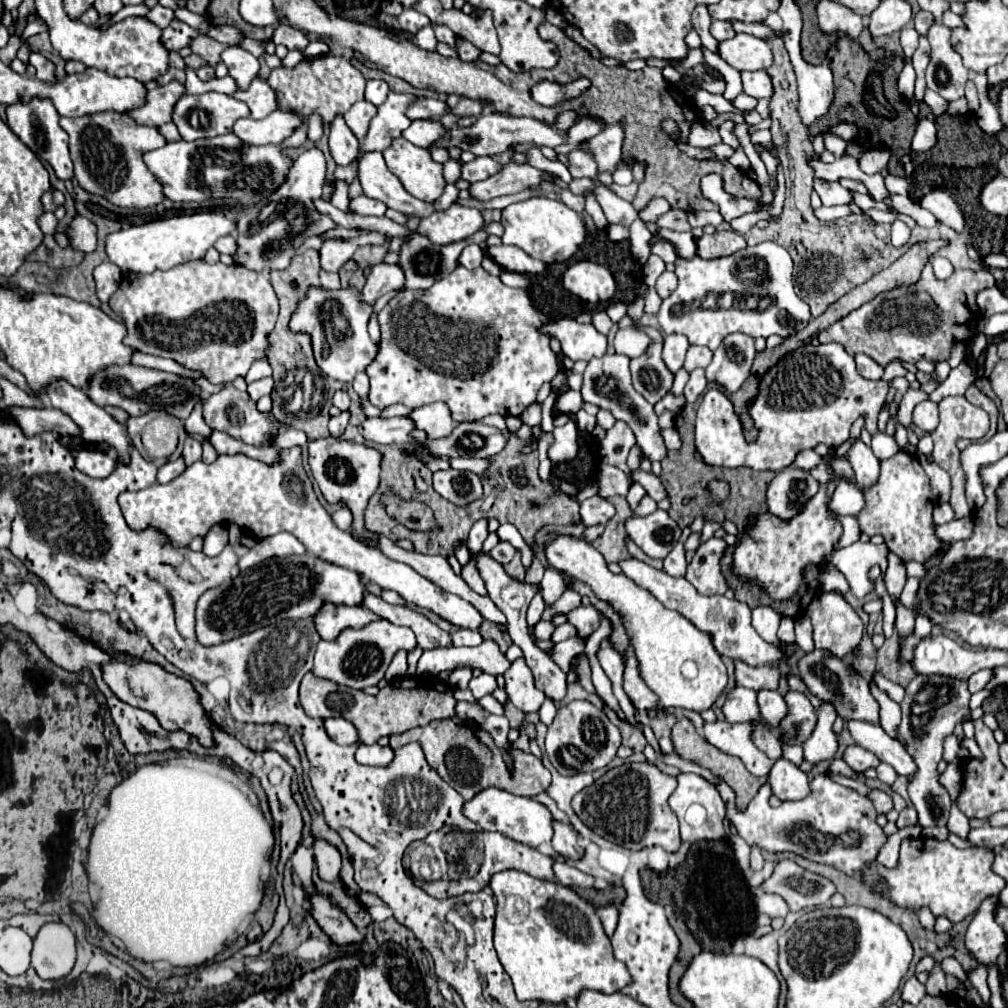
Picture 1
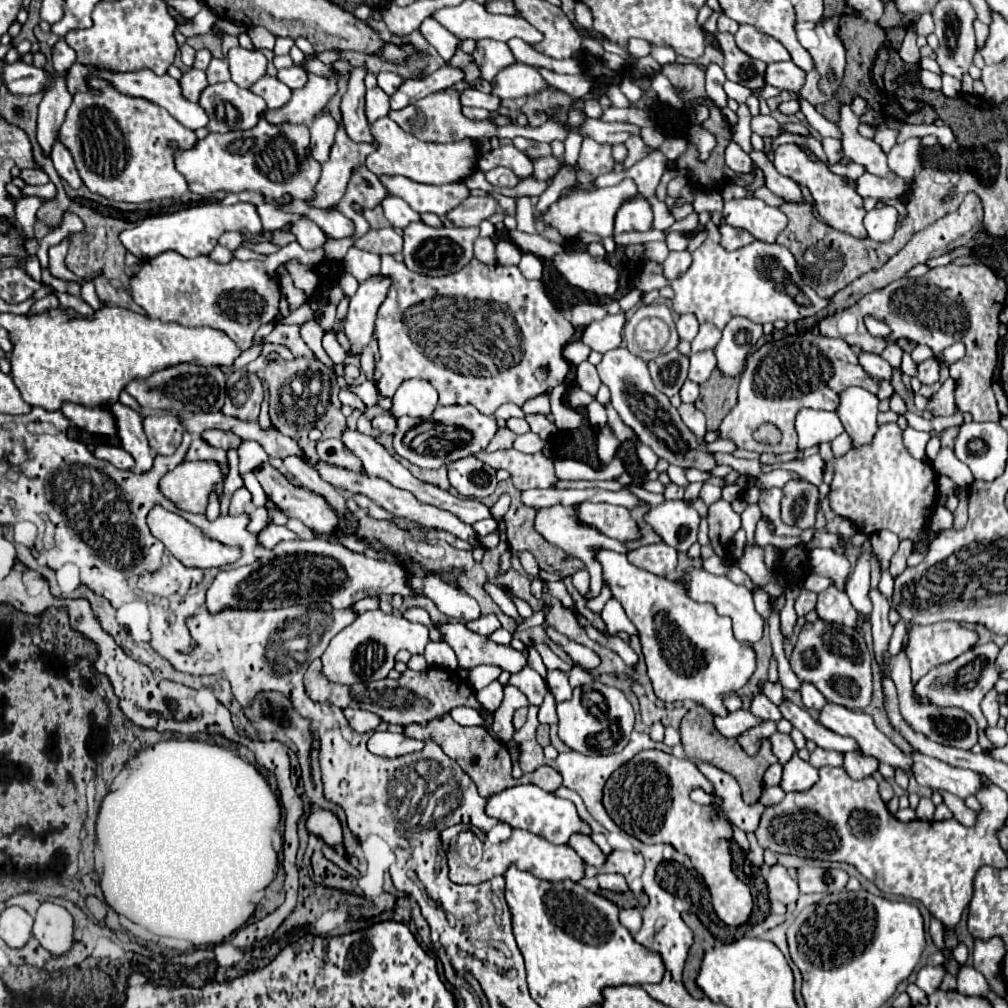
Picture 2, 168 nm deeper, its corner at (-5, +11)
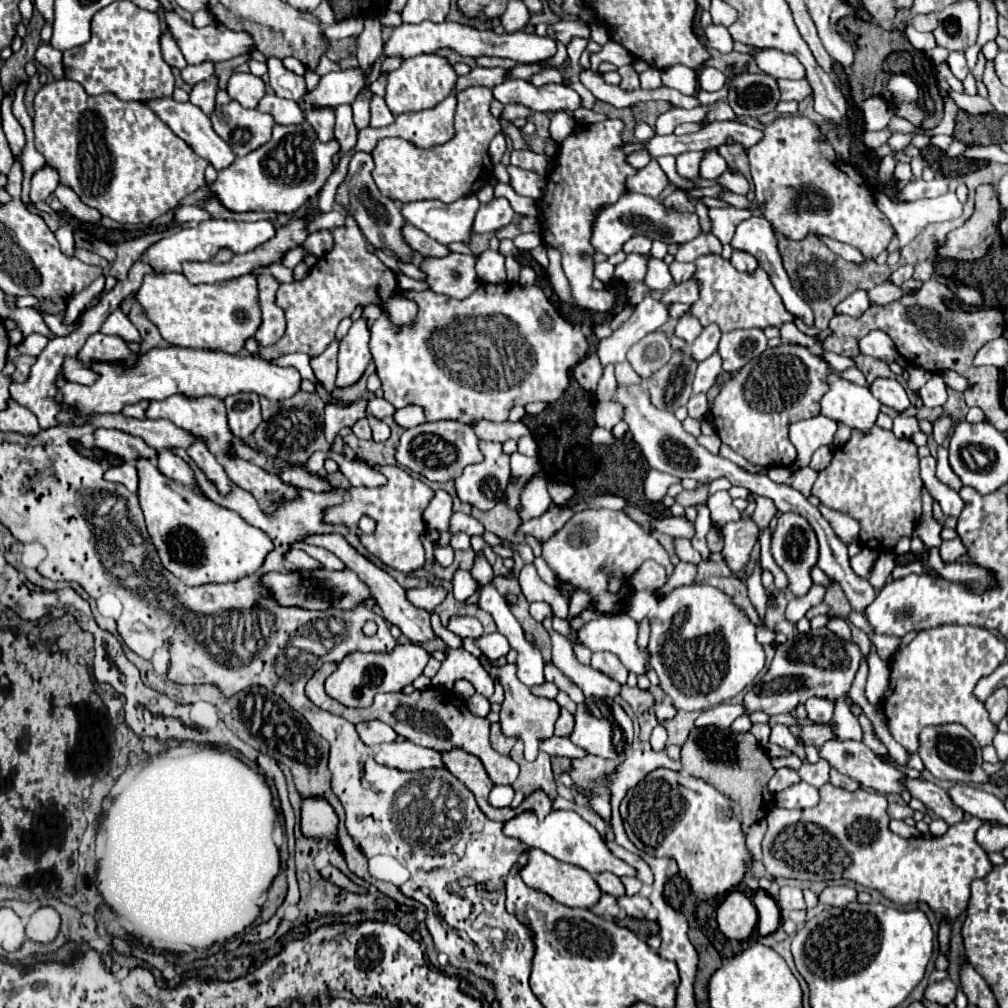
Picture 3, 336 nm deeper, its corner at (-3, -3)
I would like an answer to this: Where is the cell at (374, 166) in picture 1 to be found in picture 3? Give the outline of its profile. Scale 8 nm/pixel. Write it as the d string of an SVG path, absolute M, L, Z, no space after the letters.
M476 195L462 197L456 203L440 203L440 201L416 201L402 205L402 215L408 223L430 235L442 245L450 245L454 241L466 243L470 241L474 215L480 207Z

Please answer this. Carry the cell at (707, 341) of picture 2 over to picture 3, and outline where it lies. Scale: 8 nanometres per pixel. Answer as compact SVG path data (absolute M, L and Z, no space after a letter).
M716 323L708 325L702 329L702 333L698 335L698 339L690 345L690 351L692 351L692 357L696 361L704 361L708 359L716 349L718 349L718 343L720 343L720 327Z

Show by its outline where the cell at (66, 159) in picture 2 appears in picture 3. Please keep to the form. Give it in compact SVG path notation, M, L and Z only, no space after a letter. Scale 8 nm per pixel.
M58 185L56 191L54 191L54 195L56 195L58 201L64 205L64 209L66 209L72 217L76 217L78 221L82 221L82 223L100 223L102 215L100 215L96 209L86 207L74 191L68 191L68 187Z

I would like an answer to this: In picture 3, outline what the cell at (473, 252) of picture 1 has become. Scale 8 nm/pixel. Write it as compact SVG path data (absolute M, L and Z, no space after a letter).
M484 251L480 253L476 261L476 273L482 283L494 283L500 285L506 281L506 267L504 267L504 255L498 251Z

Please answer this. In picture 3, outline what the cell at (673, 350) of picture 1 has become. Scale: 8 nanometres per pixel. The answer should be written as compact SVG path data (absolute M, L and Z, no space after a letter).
M682 315L682 317L678 319L676 335L678 335L680 339L684 339L688 345L700 335L700 331L702 331L702 325L700 325L700 321L698 321L694 315Z

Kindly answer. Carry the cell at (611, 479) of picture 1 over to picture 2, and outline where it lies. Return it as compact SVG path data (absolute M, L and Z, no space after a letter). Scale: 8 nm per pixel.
M506 449L496 453L481 451L474 456L494 469L506 469L512 477L514 487L520 491L534 487L550 487L558 483L558 477L554 475L554 465L542 453L526 455L516 449Z

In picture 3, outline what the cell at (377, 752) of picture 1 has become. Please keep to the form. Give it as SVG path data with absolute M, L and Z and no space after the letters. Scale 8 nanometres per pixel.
M398 739L396 743L382 743L376 749L376 761L388 767L396 767L400 771L422 771L422 769L442 769L442 753L414 745L408 739Z

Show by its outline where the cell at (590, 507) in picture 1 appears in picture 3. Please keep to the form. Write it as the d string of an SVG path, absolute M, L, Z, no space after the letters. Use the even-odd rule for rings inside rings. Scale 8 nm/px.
M588 507L580 513L574 513L560 531L542 543L542 557L556 573L558 581L586 591L590 595L590 609L602 615L618 615L626 611L632 595L630 577L644 561L654 559L660 563L666 569L666 577L670 577L674 571L666 549L642 525L632 521L624 511L610 509ZM614 577L620 579L622 585L616 593L610 593L608 583Z

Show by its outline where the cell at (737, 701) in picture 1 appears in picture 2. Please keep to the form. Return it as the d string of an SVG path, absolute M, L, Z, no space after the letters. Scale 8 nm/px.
M756 693L752 697L750 713L760 717L760 719L772 719L772 721L780 721L782 719L782 715L778 713L778 707L764 693Z

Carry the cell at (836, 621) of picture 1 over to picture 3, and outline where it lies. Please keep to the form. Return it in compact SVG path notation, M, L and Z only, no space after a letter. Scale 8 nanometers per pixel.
M830 617L830 621L828 621L826 627L828 627L830 631L834 631L840 639L850 641L850 629L848 629L848 625L846 625L844 619L840 619L840 617Z

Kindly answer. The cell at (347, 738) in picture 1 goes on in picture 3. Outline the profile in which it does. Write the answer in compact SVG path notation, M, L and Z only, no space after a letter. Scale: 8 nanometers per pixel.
M382 721L358 723L356 727L358 727L358 733L360 733L360 739L362 739L366 745L370 745L370 747L376 747L376 745L380 745L380 743L384 743L384 741L392 743L392 741L398 739L396 731L394 731L390 725L382 723Z

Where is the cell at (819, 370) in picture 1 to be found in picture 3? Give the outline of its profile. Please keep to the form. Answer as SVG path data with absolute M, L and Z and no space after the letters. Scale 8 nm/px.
M788 343L774 349L768 347L764 355L732 373L720 387L712 405L712 421L720 441L754 465L766 469L792 465L796 461L796 447L788 439L788 427L794 421L820 415L820 399L828 391L824 387L828 371L830 365L806 347Z

